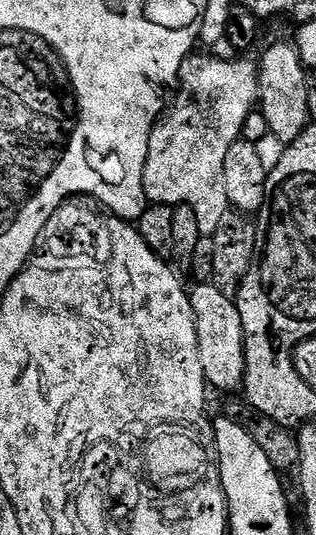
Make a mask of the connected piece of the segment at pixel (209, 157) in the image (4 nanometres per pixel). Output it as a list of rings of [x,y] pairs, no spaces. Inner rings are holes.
[[[199,53],[193,54],[182,65],[179,82],[192,94],[192,100],[180,107],[172,116],[161,118],[152,129],[148,160],[144,170],[144,198],[149,204],[166,203],[183,205],[198,213],[198,229],[201,236],[211,237],[216,232],[222,217],[230,208],[224,184],[226,153],[230,145],[239,141],[246,119],[254,112],[260,98],[260,72],[257,64],[248,57],[236,57],[231,63],[228,59],[203,59]]]

